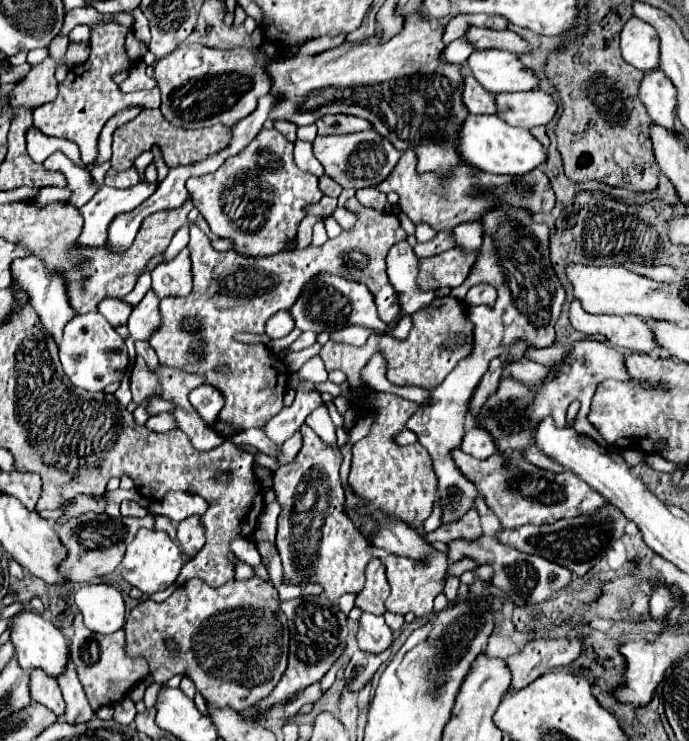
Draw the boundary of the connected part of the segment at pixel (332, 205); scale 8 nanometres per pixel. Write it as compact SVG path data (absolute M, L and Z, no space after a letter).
M322 197L320 201L318 201L318 205L310 205L308 209L306 209L306 213L308 215L318 215L318 217L330 217L337 208L337 198L334 197Z

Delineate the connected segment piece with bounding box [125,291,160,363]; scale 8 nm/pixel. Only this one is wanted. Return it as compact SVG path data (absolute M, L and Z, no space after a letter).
M150 291L138 305L138 313L128 319L128 331L130 337L125 339L130 363L136 357L134 352L134 341L148 341L148 337L156 331L156 325L160 325L160 313L158 313L160 299Z

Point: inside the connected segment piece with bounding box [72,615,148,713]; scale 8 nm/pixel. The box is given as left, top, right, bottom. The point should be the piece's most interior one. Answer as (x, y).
(106, 674)

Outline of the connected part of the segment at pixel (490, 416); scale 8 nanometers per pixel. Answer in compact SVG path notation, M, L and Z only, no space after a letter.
M588 339L576 341L572 345L570 357L564 363L552 367L552 373L548 375L548 379L540 389L530 389L514 379L502 379L498 391L488 399L488 405L484 405L480 415L476 417L476 425L490 431L500 451L502 449L526 451L528 447L534 445L530 433L536 421L550 415L558 427L566 427L568 405L580 395L592 395L596 391L596 385L600 385L600 381L606 379L628 381L628 369L624 369L624 355L602 341Z

